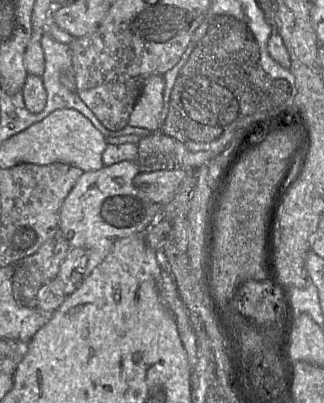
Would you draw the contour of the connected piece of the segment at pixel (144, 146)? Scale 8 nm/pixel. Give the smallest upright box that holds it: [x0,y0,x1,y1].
[136,132,185,172]

